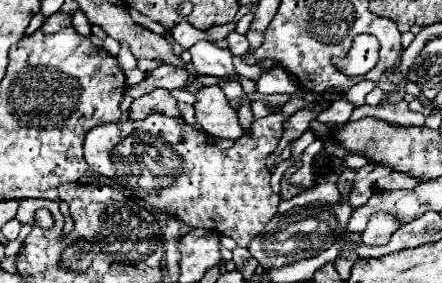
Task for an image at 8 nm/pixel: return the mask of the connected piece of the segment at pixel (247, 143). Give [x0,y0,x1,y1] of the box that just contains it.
[85,90,306,248]

